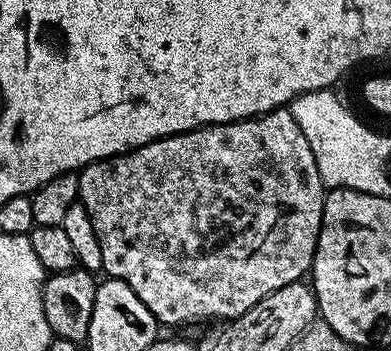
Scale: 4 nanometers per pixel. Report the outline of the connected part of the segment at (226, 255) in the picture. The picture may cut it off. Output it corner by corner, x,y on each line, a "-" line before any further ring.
287,106
279,107
276,111
268,111
265,115
257,115
255,119
240,119
236,123
210,123
207,127
195,127
193,131
183,131
177,135
168,135
165,139
156,139
153,143
147,143
133,151
127,151
125,155
115,155
113,159
99,159
96,163
90,163
79,172
79,177
80,197
78,201
86,209
86,213
90,213
90,221
94,225
94,233
98,233
98,245
102,245
103,274
114,279
126,281
126,285
130,285
130,289
134,289
134,293
138,293
138,301
142,301
142,305
146,305
146,309
150,309
150,313
154,313
157,324
164,326
165,323
168,327
180,327
183,323
204,323
207,319
234,320
242,313
246,313
246,309
258,305
258,301
262,301
262,297
274,293
274,289
282,289
291,283
301,282
311,272
314,253
318,245
318,233
322,225
326,188
322,177
318,173
318,165
314,161
314,153
310,153
310,144
307,143
302,129
298,129
298,121
294,121
291,110

